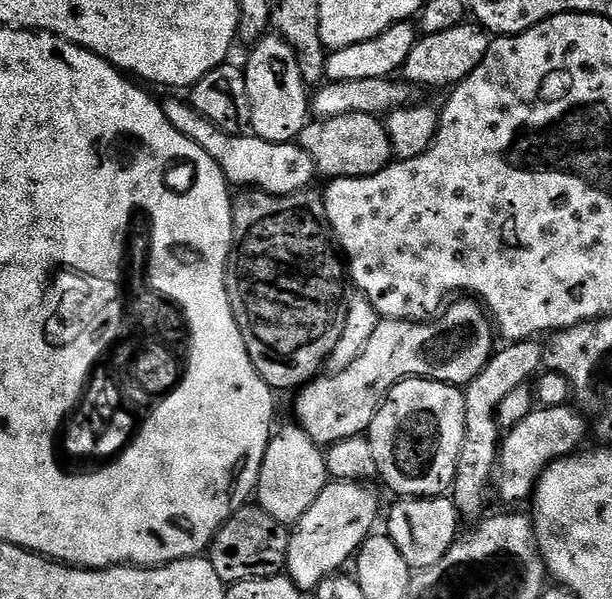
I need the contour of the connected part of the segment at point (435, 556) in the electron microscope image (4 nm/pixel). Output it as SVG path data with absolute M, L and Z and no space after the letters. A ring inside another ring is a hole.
M407 497L396 501L392 508L387 508L388 527L386 533L398 545L398 553L406 557L406 565L416 571L425 571L428 567L438 565L442 557L456 544L458 532L461 530L462 516L456 510L451 498L410 499ZM457 530L457 531L456 531Z

